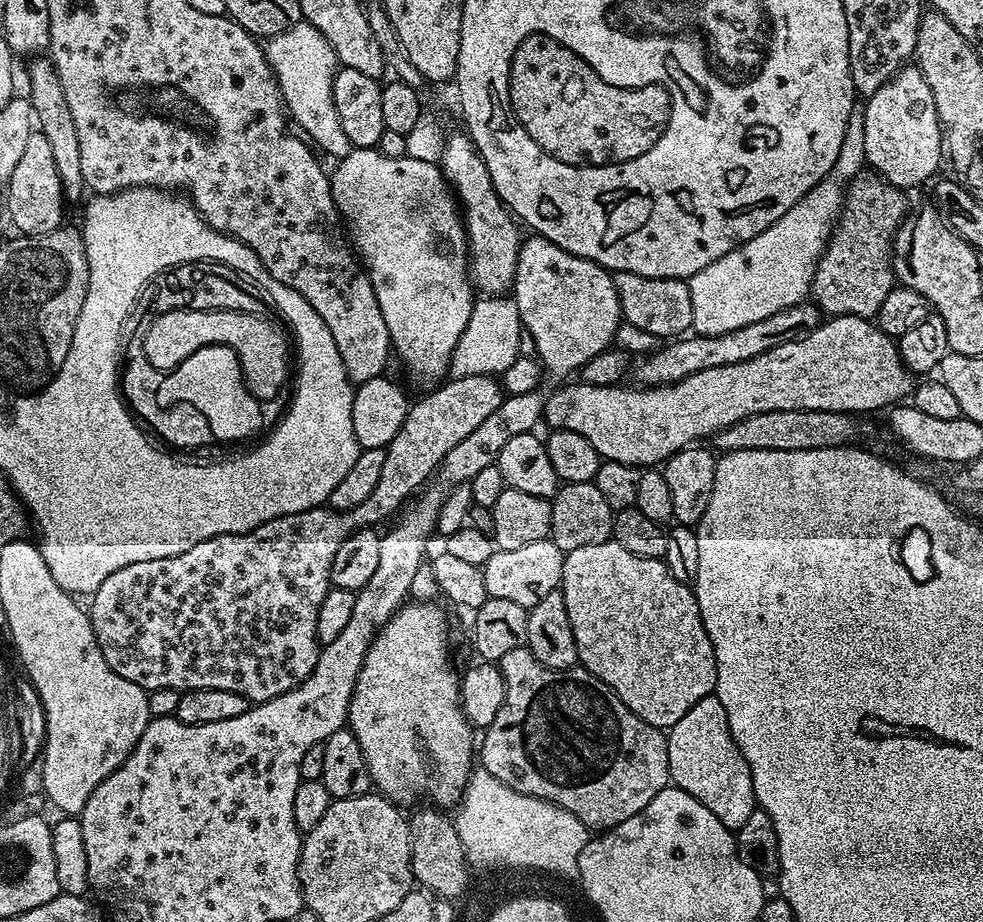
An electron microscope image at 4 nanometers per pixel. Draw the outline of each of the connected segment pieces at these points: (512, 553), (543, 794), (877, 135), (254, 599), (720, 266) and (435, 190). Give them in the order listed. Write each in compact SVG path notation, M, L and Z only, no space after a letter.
M550 538L530 542L530 546L521 546L518 550L496 550L482 567L489 597L504 598L526 609L534 607L542 602L542 598L546 598L546 594L559 589L564 554Z
M527 646L507 651L498 663L502 670L502 678L506 682L506 698L502 702L502 710L498 710L498 718L494 718L494 722L490 722L490 726L483 733L484 740L482 736L478 744L479 763L490 774L494 774L494 778L498 778L498 782L506 782L506 786L510 786L516 792L527 796L537 796L546 802L557 804L559 808L564 808L570 814L574 814L590 830L607 830L626 822L628 818L634 818L634 814L638 814L638 810L642 810L648 805L650 798L654 798L654 794L669 787L667 735L661 729L650 726L650 722L638 718L638 714L631 712L620 701L618 694L614 694L614 690L610 690L610 686L606 686L597 676L587 672L583 666L570 668L542 666L542 662L538 662L538 658L534 658L534 654Z
M905 66L896 75L882 86L874 95L867 97L863 105L864 110L864 159L867 167L875 175L881 176L887 184L901 190L916 188L931 181L937 175L940 168L940 156L942 160L942 129L938 110L934 106L934 94L930 94L930 86L920 69L915 66Z
M460 374L457 376L460 376L457 380L449 379L447 382L433 387L429 391L432 392L429 396L422 397L417 404L415 401L409 407L398 434L394 434L394 438L388 443L386 449L388 457L386 463L382 465L382 478L378 478L378 486L374 486L374 494L370 494L370 498L366 498L366 502L362 502L362 506L356 506L354 510L349 512L338 512L327 506L321 506L302 510L298 514L286 514L249 532L222 534L214 538L206 538L206 542L198 542L198 546L186 550L186 554L178 554L170 558L154 558L150 562L134 562L130 566L122 566L122 570L114 570L114 574L110 574L110 578L106 578L106 582L102 582L102 586L98 586L98 590L91 593L90 596L90 600L92 600L92 608L90 607L92 629L96 635L98 646L102 650L102 658L106 658L110 670L114 670L114 674L122 674L122 678L126 678L126 682L134 682L134 686L143 688L149 694L164 692L167 688L173 694L198 690L199 688L230 690L234 694L242 694L248 701L256 704L266 702L270 698L278 698L298 687L314 670L314 666L320 657L322 645L320 639L316 636L318 610L322 610L322 602L330 590L332 563L338 554L338 548L342 546L342 542L346 542L348 536L353 536L361 528L380 526L376 524L382 523L383 520L389 519L388 521L391 521L409 503L410 498L415 497L433 479L436 469L440 467L442 458L446 458L446 454L450 454L450 450L454 450L454 446L458 446L458 442L462 442L462 438L467 438L484 419L490 418L490 414L494 414L494 410L498 410L498 406L504 401L506 393L501 381L496 376L479 374Z
M832 178L818 181L805 196L794 202L794 206L790 206L790 210L786 210L786 214L782 214L782 218L778 218L778 222L766 226L762 234L750 238L750 242L730 250L730 254L718 258L718 262L710 262L710 266L698 270L698 274L690 277L687 286L692 307L691 331L697 336L730 334L730 330L738 330L750 322L762 322L762 318L770 318L770 314L778 314L780 310L805 303L806 294L812 291L812 279L820 255L824 253L836 221L840 219L844 193L845 189L836 188Z
M353 148L351 152L339 157L335 161L336 169L331 169L332 197L336 208L340 211L340 219L346 229L346 235L354 249L363 269L368 273L370 282L374 286L374 298L378 298L378 306L382 306L382 318L386 318L386 330L390 330L392 347L395 355L400 355L408 376L416 384L428 384L436 386L449 375L452 355L458 346L458 338L466 330L466 322L470 322L470 314L474 303L474 289L468 270L470 253L468 250L468 236L464 232L462 213L458 207L458 201L448 183L440 171L439 163L431 164L422 162L418 158L403 156L402 158L386 158L386 154L375 148Z

